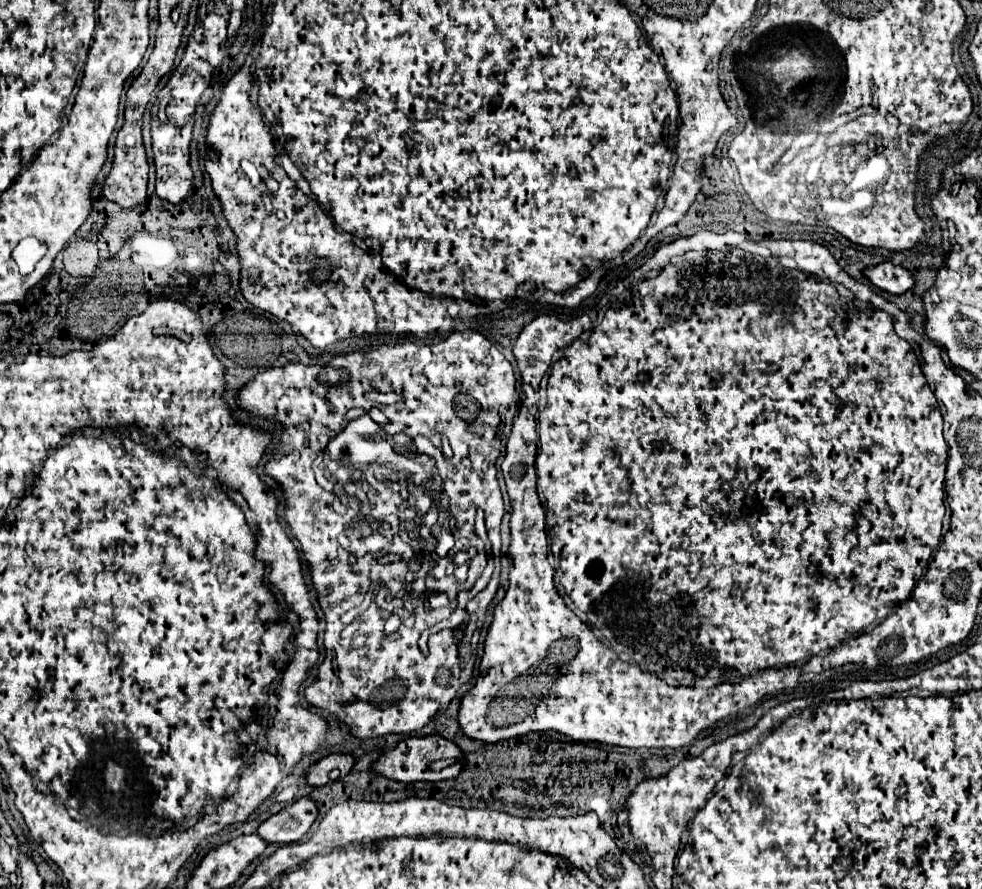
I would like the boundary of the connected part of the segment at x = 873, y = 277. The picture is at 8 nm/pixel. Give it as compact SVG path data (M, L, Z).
M882 262L882 264L870 266L864 270L864 276L876 288L880 288L888 294L904 294L914 284L914 276L906 268L894 266L892 262Z

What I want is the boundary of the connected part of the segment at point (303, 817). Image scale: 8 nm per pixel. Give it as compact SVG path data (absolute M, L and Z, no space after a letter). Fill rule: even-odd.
M300 798L264 820L258 826L256 834L260 838L266 838L266 842L296 842L310 830L316 816L316 804L310 798Z

